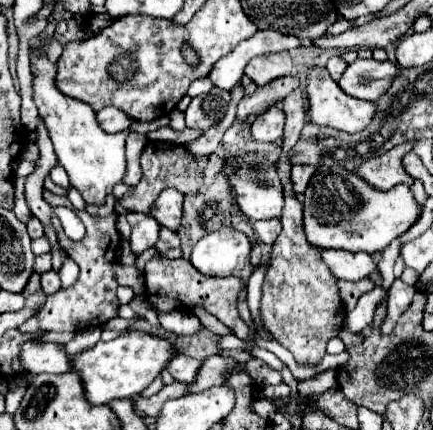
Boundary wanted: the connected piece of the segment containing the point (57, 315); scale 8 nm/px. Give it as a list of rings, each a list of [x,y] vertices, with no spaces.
[[[75,211],[81,221],[87,227],[87,235],[83,241],[71,241],[63,229],[57,217],[53,217],[53,227],[59,237],[61,249],[79,265],[81,275],[77,283],[69,289],[57,291],[55,295],[49,295],[45,305],[41,307],[39,313],[35,313],[27,323],[19,327],[23,333],[43,333],[43,331],[59,331],[59,333],[77,333],[87,327],[101,327],[107,321],[117,317],[119,301],[117,301],[117,277],[115,277],[115,259],[117,259],[117,247],[119,247],[119,231],[115,227],[117,211],[111,213],[107,219],[91,217],[87,211]]]

